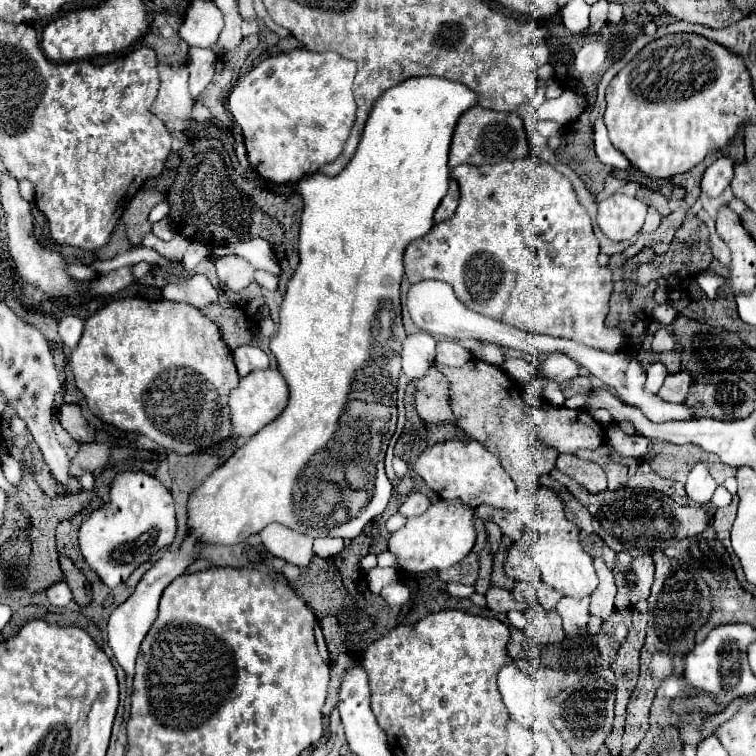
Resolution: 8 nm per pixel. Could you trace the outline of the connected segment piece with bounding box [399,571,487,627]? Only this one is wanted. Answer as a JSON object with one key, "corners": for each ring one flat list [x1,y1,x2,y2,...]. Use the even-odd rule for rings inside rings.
{"corners":[[435,571,421,573,421,575,403,573,403,583,407,583,413,593,409,599,411,609,401,611,401,619,399,619,401,625,415,627,417,621,425,619,429,613,439,613,445,609,459,609,473,615,487,615,483,609,475,607,469,599,457,599,447,595,447,591,443,589,445,583,437,577]]}

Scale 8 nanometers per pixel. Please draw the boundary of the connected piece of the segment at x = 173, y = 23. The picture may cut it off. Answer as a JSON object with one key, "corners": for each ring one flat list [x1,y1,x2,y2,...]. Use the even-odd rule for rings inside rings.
{"corners":[[155,13,149,25,149,31,145,33,145,43,157,53,157,59,161,63,169,63,171,67,183,67,187,63,187,51,189,45,179,37,177,41,177,17,179,23,183,21,177,13]]}

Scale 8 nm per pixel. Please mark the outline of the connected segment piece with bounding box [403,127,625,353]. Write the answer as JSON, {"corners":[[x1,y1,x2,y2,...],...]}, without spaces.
{"corners":[[529,128,527,140,536,153,537,161,525,157,519,161,481,167,459,165,451,171,461,187,459,207,447,221,435,223,423,239,407,245,403,253,405,275,409,283,425,279,451,283,457,299,465,303,465,307,525,333,575,339,595,349,619,352,625,336,617,327,610,328,605,324,613,293,613,273,597,261,599,243,593,233,591,219,579,203,569,179,539,157,541,151,553,150,549,149,536,128]]}

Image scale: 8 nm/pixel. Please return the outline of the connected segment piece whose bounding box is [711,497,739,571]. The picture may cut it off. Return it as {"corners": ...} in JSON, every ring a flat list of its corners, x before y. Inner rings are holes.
{"corners":[[735,497,731,505,727,505,727,507,723,507,723,509,717,509,717,513,715,513,711,525,713,525,713,529,717,531,719,541,725,545,727,553,729,553,731,559,733,559,733,565,735,565,737,571,739,571,739,561,737,561,737,557,735,557,735,553,733,553,733,549,731,549,731,541,729,541,729,531,731,531,735,513,737,513,737,503,739,503,739,499]]}

